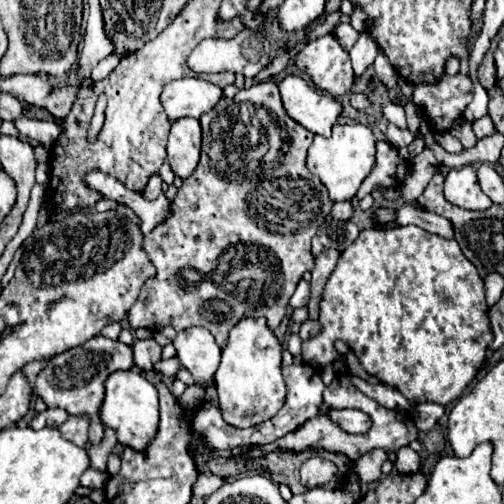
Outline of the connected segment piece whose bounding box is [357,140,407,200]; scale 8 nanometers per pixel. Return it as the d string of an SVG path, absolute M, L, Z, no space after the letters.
M379 140L377 142L377 162L371 174L363 180L357 198L361 200L365 194L369 194L375 188L391 188L399 186L405 180L407 174L407 162L399 158L397 148L393 148L389 142Z

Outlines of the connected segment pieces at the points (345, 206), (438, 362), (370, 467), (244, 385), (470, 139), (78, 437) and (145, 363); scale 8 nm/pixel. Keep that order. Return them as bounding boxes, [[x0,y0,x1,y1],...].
[[331,202,353,220],[303,226,493,404],[353,450,387,482],[215,318,285,428],[449,120,477,148],[59,416,89,448],[133,338,161,372]]

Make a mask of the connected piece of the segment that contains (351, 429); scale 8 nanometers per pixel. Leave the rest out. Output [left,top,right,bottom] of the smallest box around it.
[327,410,369,434]

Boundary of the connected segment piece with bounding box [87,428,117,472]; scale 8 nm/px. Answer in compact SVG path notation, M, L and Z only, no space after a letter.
M111 428L105 430L105 438L95 444L95 446L87 446L87 456L89 456L89 462L91 462L91 468L95 470L101 470L101 472L107 472L107 456L113 452L117 444L117 438L115 438L115 432Z

